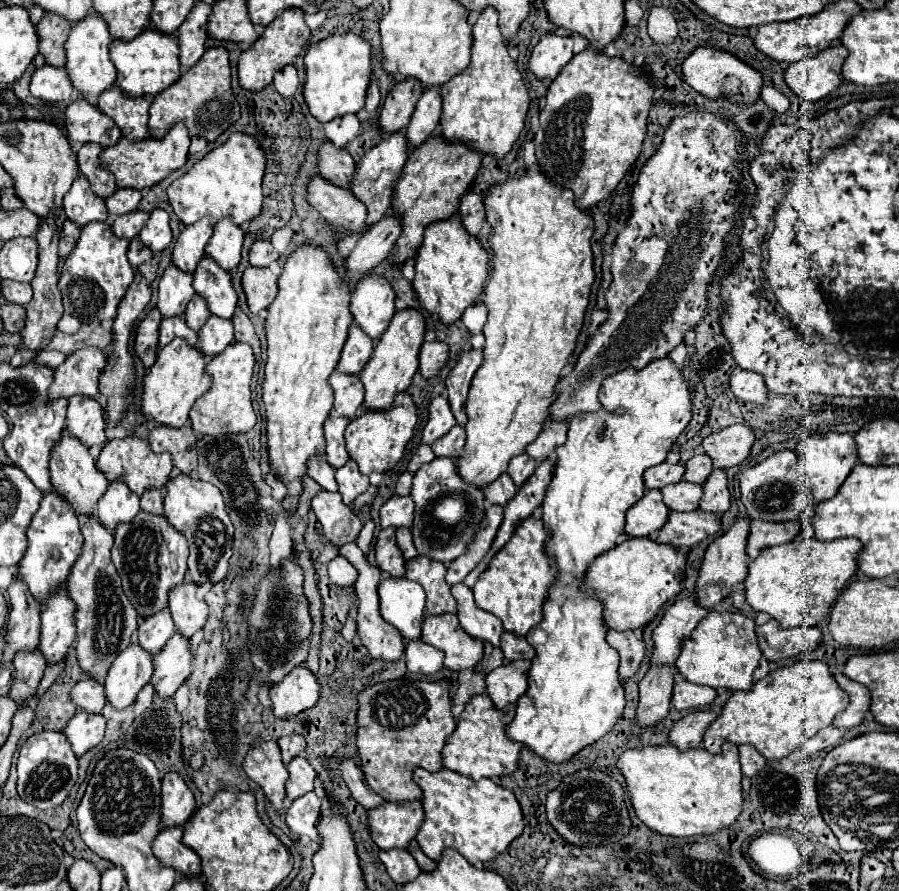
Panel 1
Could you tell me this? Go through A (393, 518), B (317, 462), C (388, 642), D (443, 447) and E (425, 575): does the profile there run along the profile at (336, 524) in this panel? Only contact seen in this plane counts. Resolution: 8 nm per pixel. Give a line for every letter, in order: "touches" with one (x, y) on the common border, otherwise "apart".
A: apart
B: touches (328, 490)
C: touches (346, 542)
D: apart
E: apart

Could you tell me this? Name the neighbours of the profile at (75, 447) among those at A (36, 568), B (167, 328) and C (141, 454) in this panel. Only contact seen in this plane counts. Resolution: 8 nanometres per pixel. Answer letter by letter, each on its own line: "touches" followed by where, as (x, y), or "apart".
A: touches (67, 501)
B: apart
C: touches (101, 471)

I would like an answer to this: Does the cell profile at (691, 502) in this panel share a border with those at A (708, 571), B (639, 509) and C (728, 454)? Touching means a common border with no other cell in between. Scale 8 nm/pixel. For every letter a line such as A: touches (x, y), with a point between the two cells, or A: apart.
A: apart
B: touches (664, 502)
C: apart

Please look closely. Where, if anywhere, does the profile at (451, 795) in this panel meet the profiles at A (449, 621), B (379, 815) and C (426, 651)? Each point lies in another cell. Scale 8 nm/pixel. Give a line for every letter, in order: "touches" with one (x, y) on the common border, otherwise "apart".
A: apart
B: touches (423, 820)
C: apart

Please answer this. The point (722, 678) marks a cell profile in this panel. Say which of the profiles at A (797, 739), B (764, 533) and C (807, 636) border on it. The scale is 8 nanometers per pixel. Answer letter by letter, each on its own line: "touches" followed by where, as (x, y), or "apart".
A: touches (744, 690)
B: apart
C: touches (758, 642)

